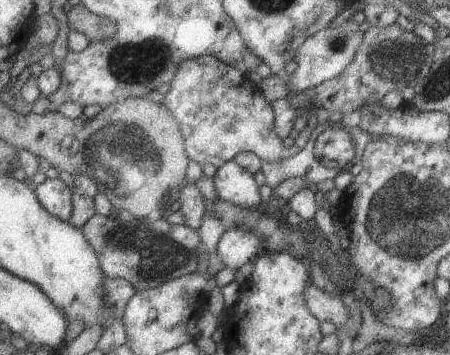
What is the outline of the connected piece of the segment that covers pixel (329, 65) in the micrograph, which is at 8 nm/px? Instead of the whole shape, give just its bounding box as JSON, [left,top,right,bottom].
[285,21,362,93]

